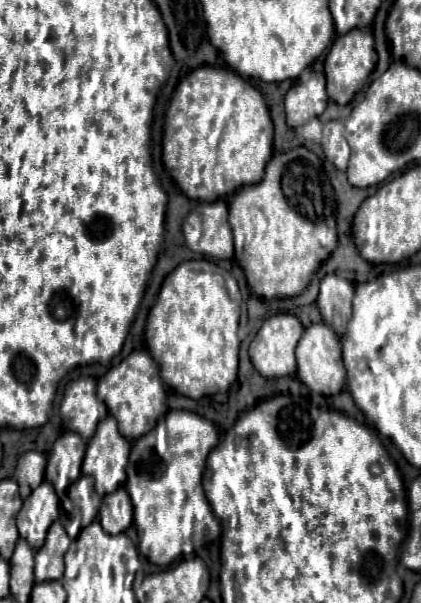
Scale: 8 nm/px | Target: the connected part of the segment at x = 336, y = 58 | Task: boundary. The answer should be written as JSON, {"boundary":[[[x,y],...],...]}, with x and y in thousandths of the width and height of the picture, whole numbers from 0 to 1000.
{"boundary":[[[841,46],[831,50],[822,60],[803,60],[774,93],[774,106],[770,106],[770,119],[774,119],[774,146],[779,146],[779,159],[803,169],[803,172],[827,172],[841,156],[865,143],[865,136],[874,133],[879,119],[888,116],[898,100],[898,90],[888,80],[888,60],[879,50],[860,50],[860,46]]]}

